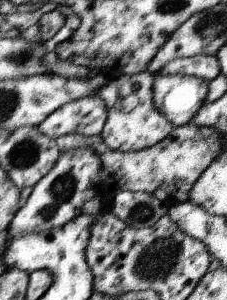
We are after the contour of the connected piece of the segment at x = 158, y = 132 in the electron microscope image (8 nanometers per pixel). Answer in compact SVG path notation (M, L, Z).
M144 70L139 74L118 74L117 78L101 87L95 94L107 105L107 118L100 132L110 150L137 152L162 141L173 130L173 125L156 109L153 100L155 72Z

